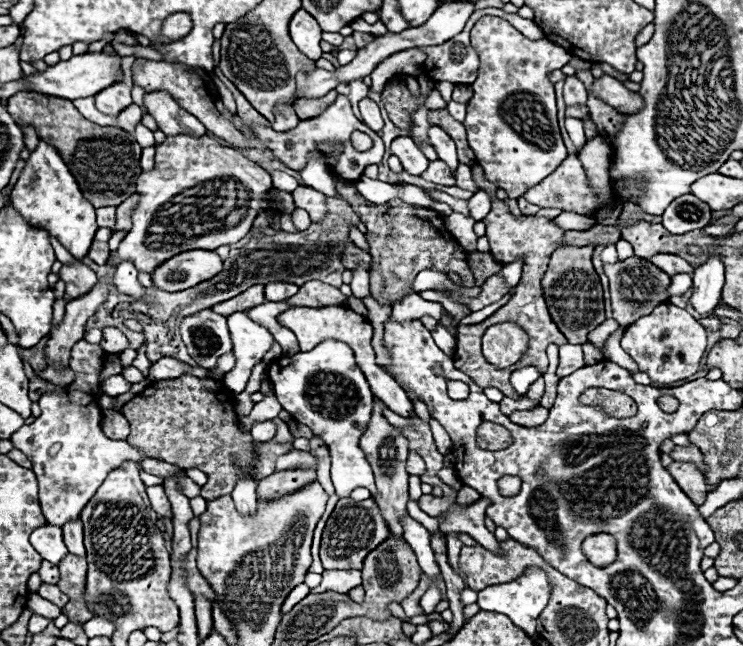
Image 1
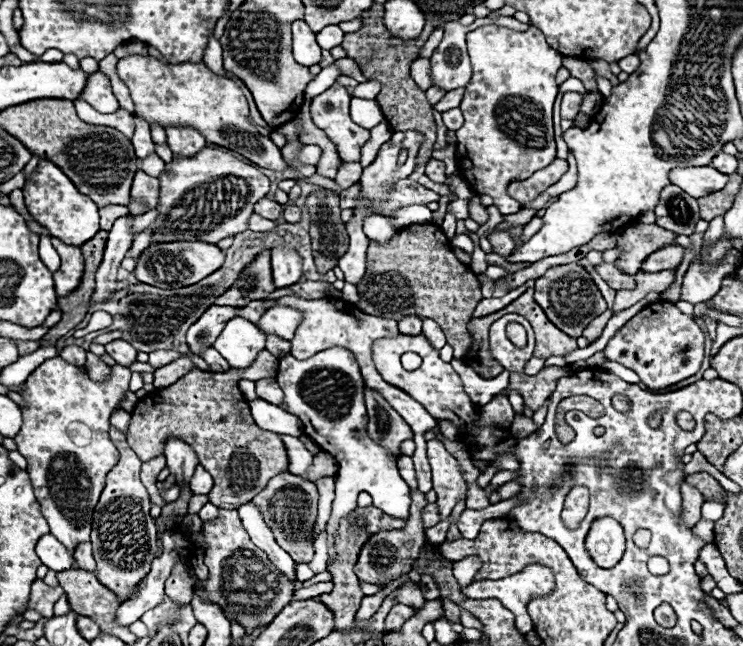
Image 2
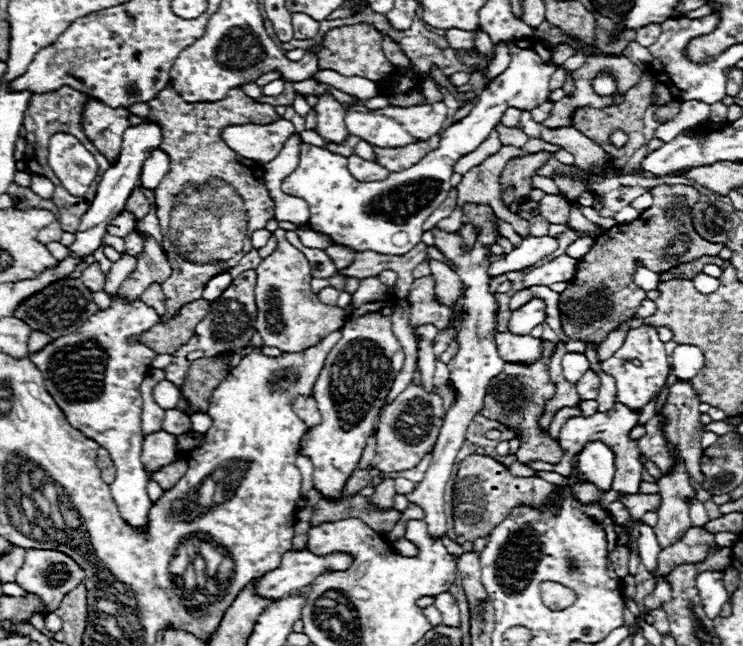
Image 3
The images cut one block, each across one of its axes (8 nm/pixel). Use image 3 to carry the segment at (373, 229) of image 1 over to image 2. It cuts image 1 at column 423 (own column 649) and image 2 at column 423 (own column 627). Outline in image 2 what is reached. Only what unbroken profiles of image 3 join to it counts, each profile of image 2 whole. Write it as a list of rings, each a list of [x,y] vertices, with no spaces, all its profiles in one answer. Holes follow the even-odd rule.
[[[412,224],[396,232],[386,246],[370,242],[366,274],[356,286],[360,296],[356,308],[370,316],[396,322],[406,316],[418,316],[420,320],[432,318],[444,330],[446,342],[454,348],[454,358],[462,360],[472,346],[468,322],[482,294],[476,274],[454,256],[448,238],[436,228],[434,224]]]

